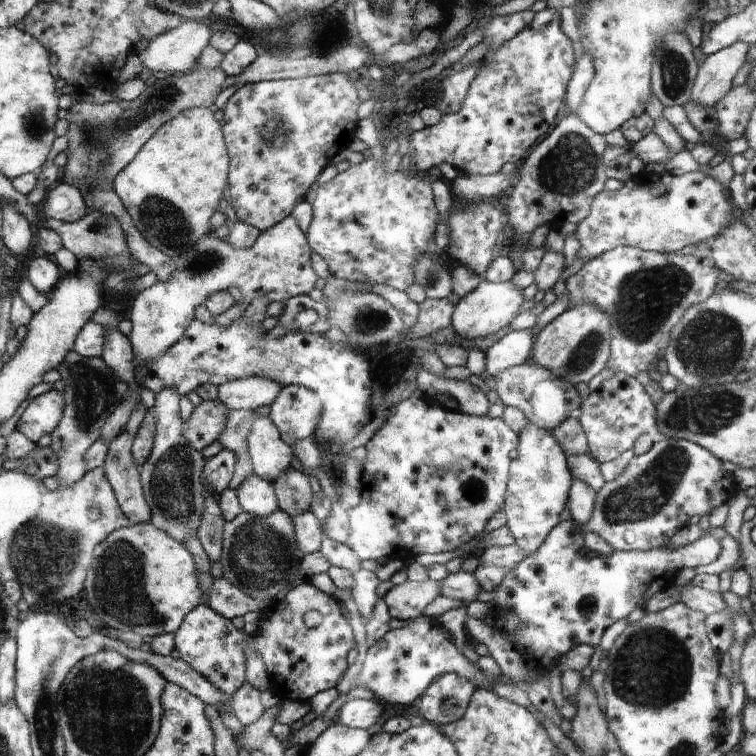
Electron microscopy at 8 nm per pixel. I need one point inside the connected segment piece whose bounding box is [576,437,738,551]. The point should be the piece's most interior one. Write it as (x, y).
(660, 490)

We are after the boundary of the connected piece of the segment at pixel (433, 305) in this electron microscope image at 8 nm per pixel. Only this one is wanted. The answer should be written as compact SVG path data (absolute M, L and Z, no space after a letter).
M426 297L419 304L416 324L408 330L408 335L413 339L423 339L448 328L451 325L454 307L455 305L446 297L443 299Z

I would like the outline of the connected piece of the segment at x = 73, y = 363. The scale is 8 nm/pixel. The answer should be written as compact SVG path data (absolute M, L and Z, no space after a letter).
M71 351L57 366L57 371L65 384L65 390L62 392L65 409L61 421L51 434L51 445L49 447L55 452L59 466L56 473L58 486L60 489L67 489L72 488L86 474L88 467L86 467L84 454L100 438L101 428L104 426L106 419L116 410L116 407L120 406L121 402L124 402L130 388L123 380L113 376L113 372L106 366L101 356L82 356Z

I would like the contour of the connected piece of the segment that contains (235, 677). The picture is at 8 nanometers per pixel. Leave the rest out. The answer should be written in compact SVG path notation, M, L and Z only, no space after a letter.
M200 603L191 610L175 632L175 648L196 672L209 680L218 690L233 695L248 680L245 670L245 634L236 629L230 619L216 614Z

